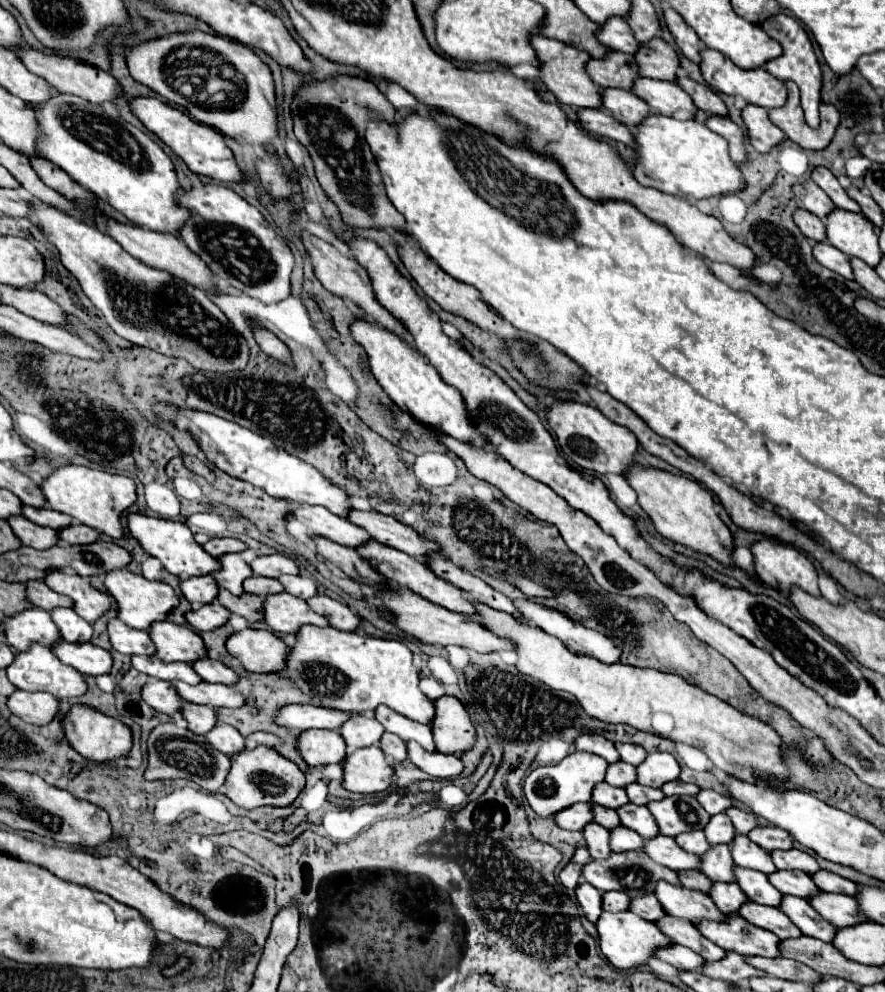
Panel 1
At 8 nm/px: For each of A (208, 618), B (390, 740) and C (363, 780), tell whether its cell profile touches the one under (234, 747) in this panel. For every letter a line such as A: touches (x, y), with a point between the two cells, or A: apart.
A: apart
B: apart
C: apart

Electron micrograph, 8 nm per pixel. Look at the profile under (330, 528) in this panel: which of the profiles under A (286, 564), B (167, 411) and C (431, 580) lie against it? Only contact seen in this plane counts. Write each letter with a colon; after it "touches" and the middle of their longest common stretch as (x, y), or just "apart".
A: apart
B: touches (322, 507)
C: touches (364, 544)

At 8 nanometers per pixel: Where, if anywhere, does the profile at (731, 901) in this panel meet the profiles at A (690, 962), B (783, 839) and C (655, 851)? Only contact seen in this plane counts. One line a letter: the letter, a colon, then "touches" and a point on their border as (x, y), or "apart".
A: apart
B: apart
C: apart

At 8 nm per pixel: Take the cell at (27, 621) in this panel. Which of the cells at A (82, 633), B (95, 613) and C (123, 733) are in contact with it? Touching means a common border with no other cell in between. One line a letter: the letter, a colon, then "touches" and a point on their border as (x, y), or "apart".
A: touches (56, 625)
B: apart
C: apart

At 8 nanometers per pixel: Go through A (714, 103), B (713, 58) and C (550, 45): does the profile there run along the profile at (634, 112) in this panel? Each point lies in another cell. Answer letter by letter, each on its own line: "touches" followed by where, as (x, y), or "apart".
A: apart
B: apart
C: touches (601, 99)

